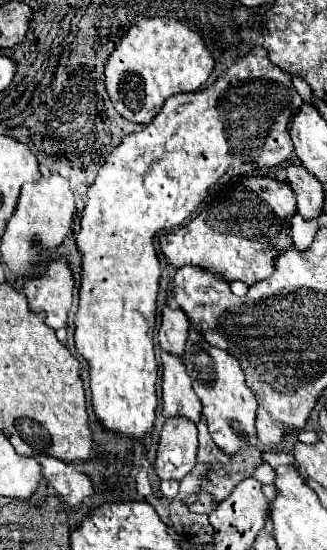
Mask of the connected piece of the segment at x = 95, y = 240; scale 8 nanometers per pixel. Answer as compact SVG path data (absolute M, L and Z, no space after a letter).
M255 46L209 88L167 98L161 112L147 126L143 126L143 130L125 136L99 168L83 208L81 230L75 234L75 246L81 254L75 346L79 356L89 362L93 410L107 430L143 438L151 432L155 422L157 360L153 334L161 280L161 264L153 246L155 236L161 230L175 230L183 226L193 210L208 197L211 188L215 190L217 186L259 168L289 162L293 154L289 122L301 106L303 100L293 86L293 76L277 70L277 66L269 62L265 48Z

